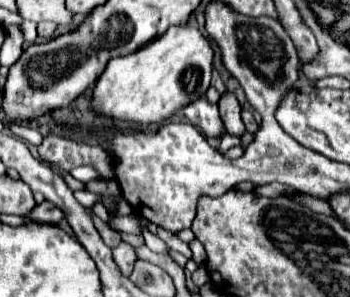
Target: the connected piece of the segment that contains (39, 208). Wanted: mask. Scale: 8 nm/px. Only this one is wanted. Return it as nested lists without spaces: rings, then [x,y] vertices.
[[[41,202],[41,204],[37,204],[33,210],[31,210],[31,214],[25,214],[29,220],[35,220],[35,222],[61,222],[63,220],[63,212],[57,208],[57,206],[53,206],[51,202]]]

